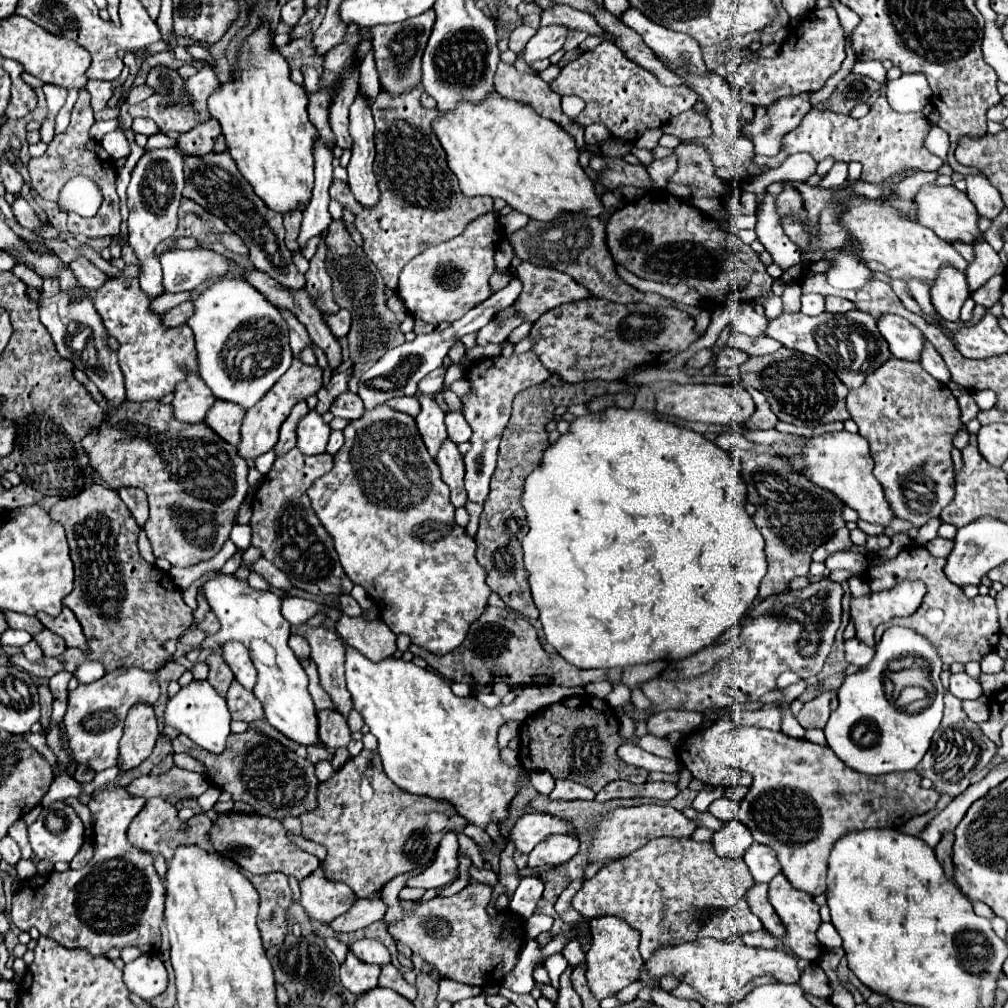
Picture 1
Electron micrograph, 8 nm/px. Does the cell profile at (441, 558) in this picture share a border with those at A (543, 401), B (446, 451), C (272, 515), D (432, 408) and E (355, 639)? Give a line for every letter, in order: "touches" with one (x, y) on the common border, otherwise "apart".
A: touches (481, 565)
B: touches (444, 482)
C: touches (325, 527)
D: touches (422, 439)
E: touches (388, 626)

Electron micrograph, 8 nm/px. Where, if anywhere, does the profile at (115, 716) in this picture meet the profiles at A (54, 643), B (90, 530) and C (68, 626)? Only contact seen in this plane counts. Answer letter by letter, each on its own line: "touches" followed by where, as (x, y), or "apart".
A: apart
B: touches (132, 667)
C: apart

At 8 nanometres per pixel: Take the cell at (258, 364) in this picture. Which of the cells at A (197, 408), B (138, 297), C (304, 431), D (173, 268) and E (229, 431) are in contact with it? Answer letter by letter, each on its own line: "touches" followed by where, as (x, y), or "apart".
A: touches (207, 386)
B: touches (195, 347)
C: apart
D: touches (221, 278)
E: touches (232, 401)

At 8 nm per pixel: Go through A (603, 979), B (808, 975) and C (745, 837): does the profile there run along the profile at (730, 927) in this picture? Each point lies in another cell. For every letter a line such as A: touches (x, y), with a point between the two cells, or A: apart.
A: touches (631, 927)
B: apart
C: touches (721, 856)

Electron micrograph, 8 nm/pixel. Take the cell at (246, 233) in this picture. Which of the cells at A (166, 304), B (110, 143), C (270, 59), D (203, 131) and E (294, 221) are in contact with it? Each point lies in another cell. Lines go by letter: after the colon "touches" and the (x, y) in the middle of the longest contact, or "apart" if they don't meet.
A: apart
B: apart
C: touches (274, 210)
D: touches (196, 156)
E: touches (284, 234)

